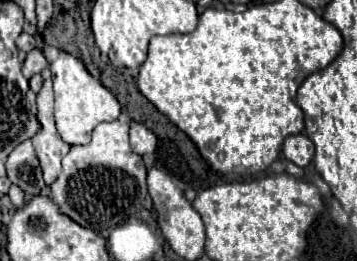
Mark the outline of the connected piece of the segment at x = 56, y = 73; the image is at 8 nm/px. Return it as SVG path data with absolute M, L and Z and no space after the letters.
M61 51L59 57L49 65L53 75L53 91L55 91L55 123L57 131L69 145L87 145L91 141L93 129L103 121L115 121L121 115L121 105L117 97L101 85L101 81L93 79L85 65Z

